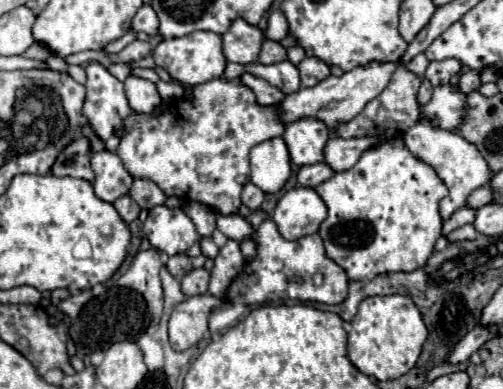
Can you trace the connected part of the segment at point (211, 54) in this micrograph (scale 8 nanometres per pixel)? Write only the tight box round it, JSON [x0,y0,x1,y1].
[154,31,226,85]

